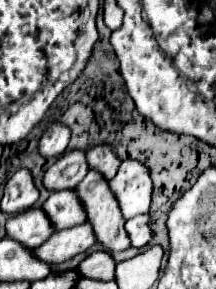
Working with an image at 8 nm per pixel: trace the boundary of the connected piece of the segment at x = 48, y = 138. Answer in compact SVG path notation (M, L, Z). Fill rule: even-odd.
M60 120L48 124L48 128L44 130L38 150L42 156L50 158L50 156L60 156L70 142L70 128L66 124L62 124Z

